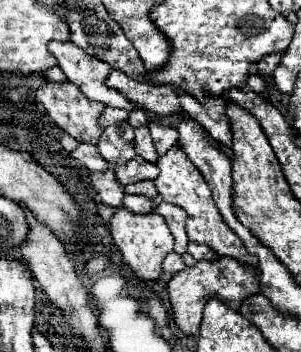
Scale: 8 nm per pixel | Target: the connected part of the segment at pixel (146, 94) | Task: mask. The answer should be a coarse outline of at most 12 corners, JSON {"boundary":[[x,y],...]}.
{"boundary":[[111,70],[105,84],[153,114],[181,112],[171,86]]}

